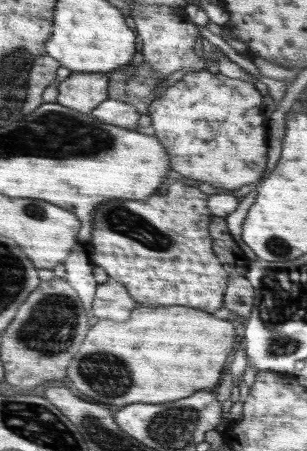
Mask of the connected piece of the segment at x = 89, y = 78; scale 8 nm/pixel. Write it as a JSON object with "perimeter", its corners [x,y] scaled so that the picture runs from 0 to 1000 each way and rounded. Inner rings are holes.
{"perimeter":[[[235,160],[202,182],[189,182],[189,213],[182,228],[225,237],[231,244],[287,251],[296,248],[316,233],[326,233],[355,215],[349,193],[355,186],[355,169],[339,160],[274,162]]]}

